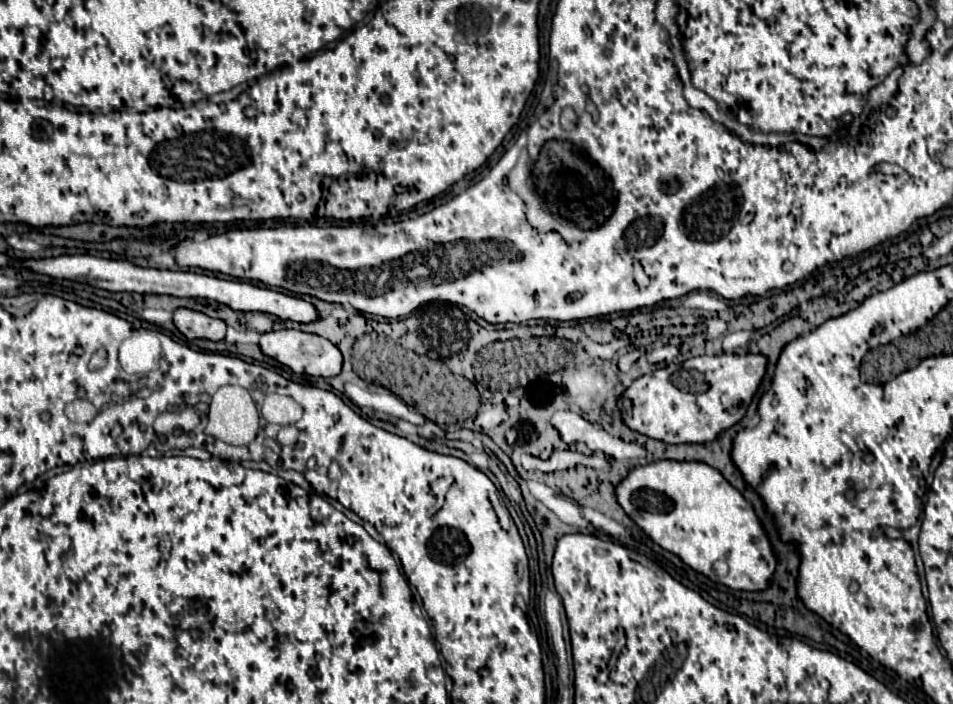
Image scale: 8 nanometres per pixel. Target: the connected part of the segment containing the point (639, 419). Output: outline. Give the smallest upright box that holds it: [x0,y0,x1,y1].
[619,354,765,444]

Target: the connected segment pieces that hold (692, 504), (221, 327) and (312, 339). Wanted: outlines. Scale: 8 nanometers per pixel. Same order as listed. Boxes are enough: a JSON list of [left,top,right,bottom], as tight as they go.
[[617,460,777,592],[173,308,225,340],[259,330,341,376]]

